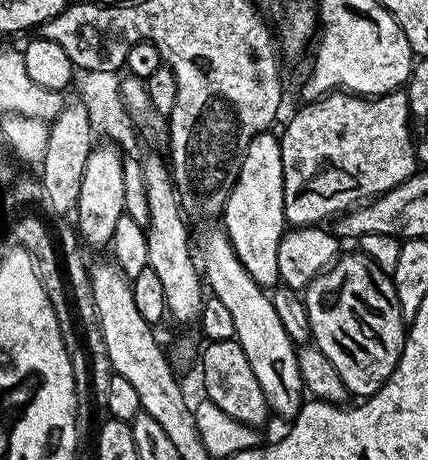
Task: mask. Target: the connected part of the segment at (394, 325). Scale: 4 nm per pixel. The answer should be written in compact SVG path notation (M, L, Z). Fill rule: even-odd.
M351 251L351 255L339 254L325 271L315 277L306 286L304 298L313 346L318 347L324 357L332 361L332 365L336 365L336 373L340 373L340 381L344 381L351 396L369 397L382 388L386 378L396 369L398 358L402 356L402 346L406 344L408 327L400 313L400 301L396 297L393 278L385 275L380 265L376 265L376 261L361 251Z

